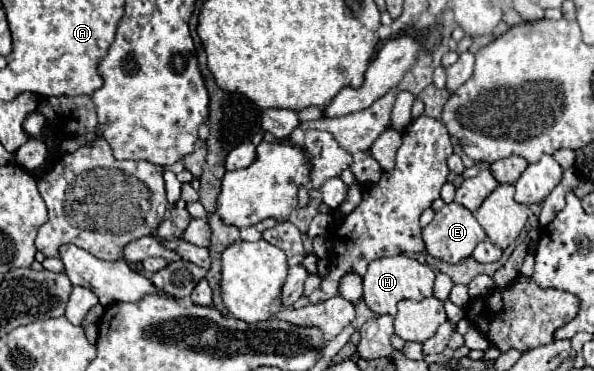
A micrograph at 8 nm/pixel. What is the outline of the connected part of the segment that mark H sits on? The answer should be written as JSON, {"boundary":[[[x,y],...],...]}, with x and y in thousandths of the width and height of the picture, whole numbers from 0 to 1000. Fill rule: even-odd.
{"boundary":[[[668,685],[655,695],[635,695],[621,706],[618,739],[611,744],[611,809],[631,846],[668,846],[668,819],[675,809],[712,809],[729,798],[732,733],[719,712],[705,712],[699,695]]]}

